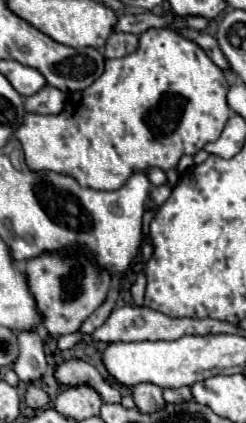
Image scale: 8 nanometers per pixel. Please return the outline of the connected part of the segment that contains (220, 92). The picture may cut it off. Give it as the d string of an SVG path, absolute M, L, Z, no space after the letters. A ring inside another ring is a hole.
M150 28L140 36L140 46L134 54L128 54L124 58L116 58L104 60L104 74L94 80L88 88L80 90L80 92L72 92L66 100L66 106L60 114L26 114L24 116L24 124L16 130L16 138L20 140L22 148L24 148L24 156L26 156L26 164L32 172L42 172L42 170L52 170L58 174L68 174L72 176L80 186L86 188L94 188L94 190L118 190L134 172L146 172L148 168L160 168L164 172L176 168L178 160L184 154L196 154L200 148L204 148L208 142L216 140L226 124L226 120L230 118L230 106L226 102L226 94L228 94L228 82L224 78L224 72L208 58L208 54L192 40L184 38L180 32L172 30L172 28Z

